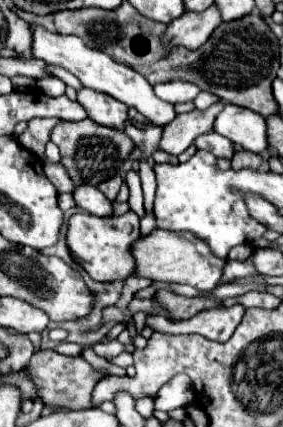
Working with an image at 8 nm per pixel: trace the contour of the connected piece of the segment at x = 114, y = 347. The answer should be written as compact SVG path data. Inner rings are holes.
M112 340L110 344L94 344L92 346L94 348L94 352L98 354L98 356L102 356L102 358L114 358L114 356L118 356L122 350L124 350L124 344L122 342L118 342L118 340Z

